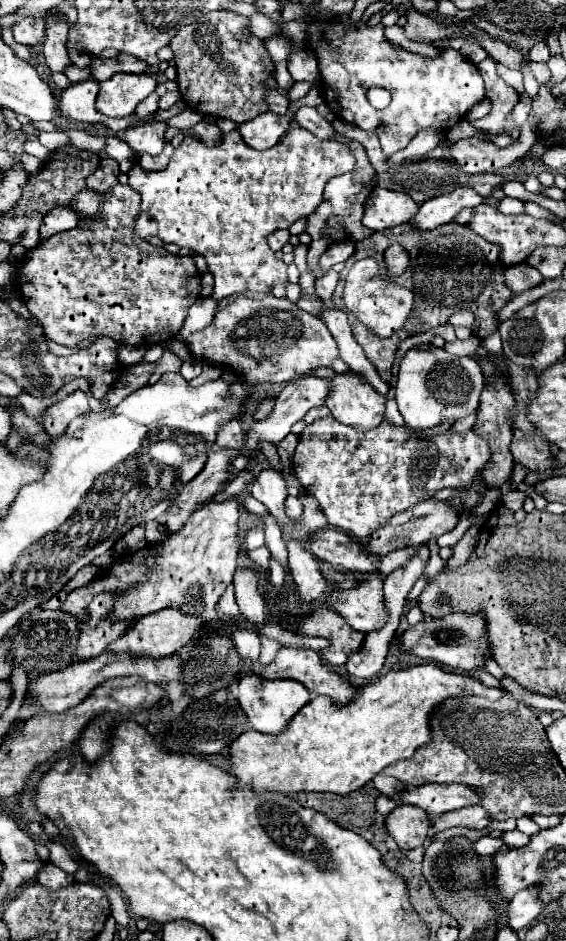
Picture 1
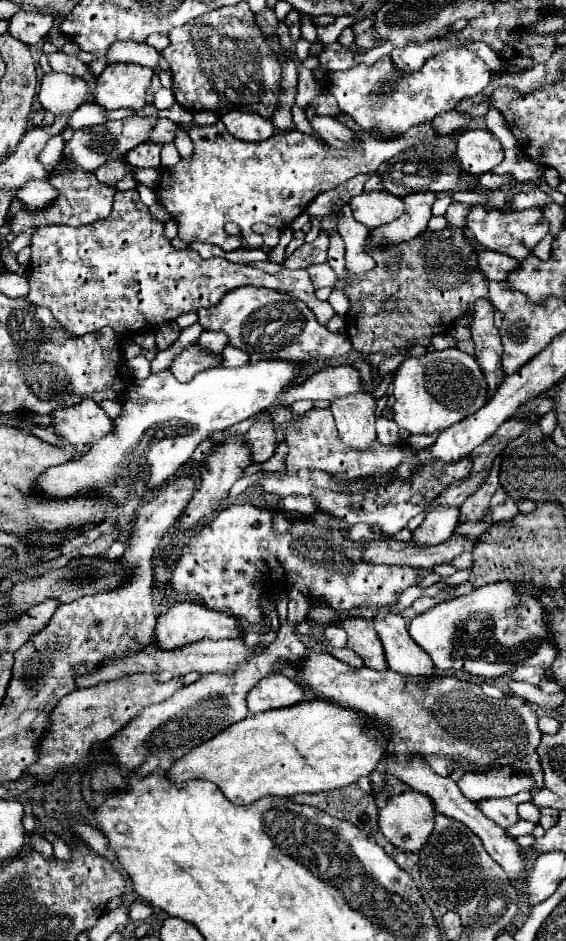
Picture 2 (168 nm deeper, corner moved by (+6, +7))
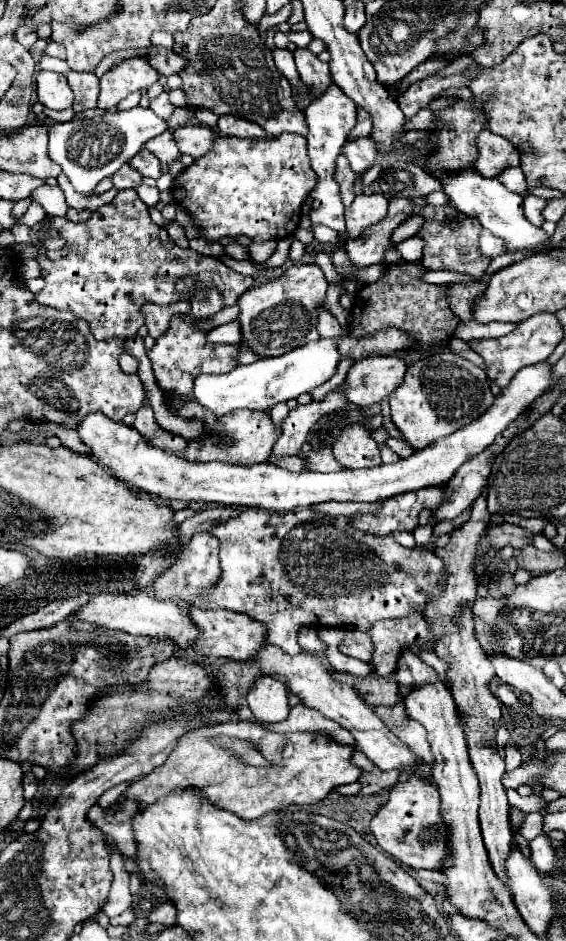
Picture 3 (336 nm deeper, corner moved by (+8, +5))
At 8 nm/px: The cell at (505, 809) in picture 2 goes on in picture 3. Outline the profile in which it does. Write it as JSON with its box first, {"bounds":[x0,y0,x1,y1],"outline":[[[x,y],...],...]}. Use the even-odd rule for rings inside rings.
{"bounds":[520,812,544,840],"outline":[[[532,812],[532,814],[526,816],[526,820],[524,820],[522,828],[520,828],[520,834],[524,836],[524,840],[532,840],[532,838],[536,838],[536,836],[542,834],[542,828],[544,828],[542,814]]]}

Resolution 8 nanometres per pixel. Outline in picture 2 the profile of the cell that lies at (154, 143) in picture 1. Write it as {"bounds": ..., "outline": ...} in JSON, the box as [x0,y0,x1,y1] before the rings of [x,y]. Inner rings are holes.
{"bounds":[148,118,180,144],"outline":[[[158,118],[156,126],[152,128],[150,136],[148,136],[148,142],[154,142],[154,144],[166,144],[166,142],[172,142],[174,140],[174,132],[178,130],[180,126],[174,124],[172,120],[168,118]]]}

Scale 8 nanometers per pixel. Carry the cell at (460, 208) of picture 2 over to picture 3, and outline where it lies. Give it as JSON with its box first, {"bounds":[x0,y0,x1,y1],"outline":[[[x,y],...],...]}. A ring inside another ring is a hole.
{"bounds":[414,206,488,278],"outline":[[[424,206],[420,210],[420,216],[424,216],[422,228],[414,236],[422,238],[424,244],[424,268],[426,270],[454,270],[460,274],[470,274],[474,278],[482,278],[488,268],[488,258],[480,254],[478,250],[478,232],[470,232],[472,228],[480,228],[478,220],[468,220],[468,216],[462,218],[462,228],[458,232],[450,232],[448,228],[442,228],[442,220],[446,216],[460,216],[460,212],[452,206]]]}

